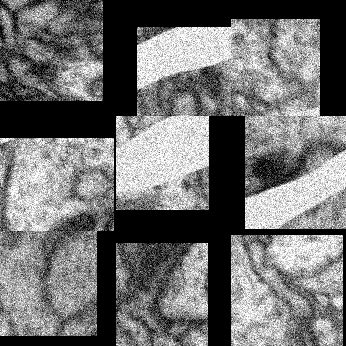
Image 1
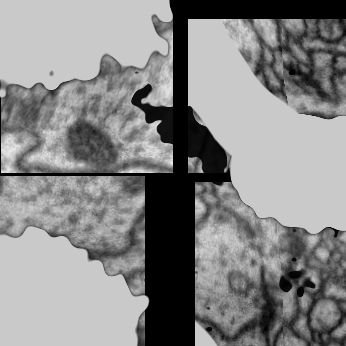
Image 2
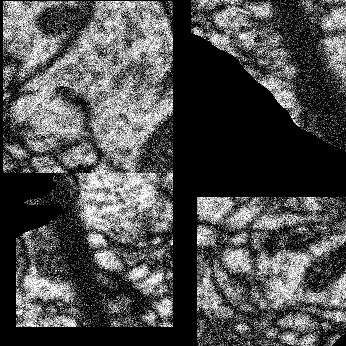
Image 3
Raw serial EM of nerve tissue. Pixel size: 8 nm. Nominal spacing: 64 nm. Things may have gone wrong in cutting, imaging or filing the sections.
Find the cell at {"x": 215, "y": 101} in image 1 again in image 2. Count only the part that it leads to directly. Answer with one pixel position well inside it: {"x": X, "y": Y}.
{"x": 338, "y": 334}

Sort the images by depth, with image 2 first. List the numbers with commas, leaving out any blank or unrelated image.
2, 3, 1

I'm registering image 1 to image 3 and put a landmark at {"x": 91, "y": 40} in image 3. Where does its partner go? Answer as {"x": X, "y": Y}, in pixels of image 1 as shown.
{"x": 299, "y": 223}

